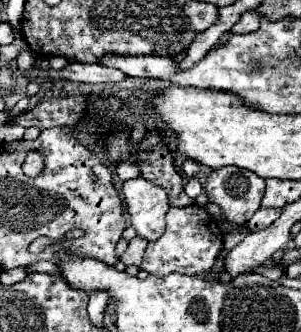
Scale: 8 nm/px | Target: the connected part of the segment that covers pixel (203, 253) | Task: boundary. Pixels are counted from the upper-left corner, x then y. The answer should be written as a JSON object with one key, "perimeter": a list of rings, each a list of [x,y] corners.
{"perimeter":[[[201,205],[171,207],[167,213],[167,229],[157,241],[147,245],[141,269],[157,277],[169,273],[185,273],[185,275],[207,273],[215,265],[215,259],[221,249],[223,249],[223,231]]]}

